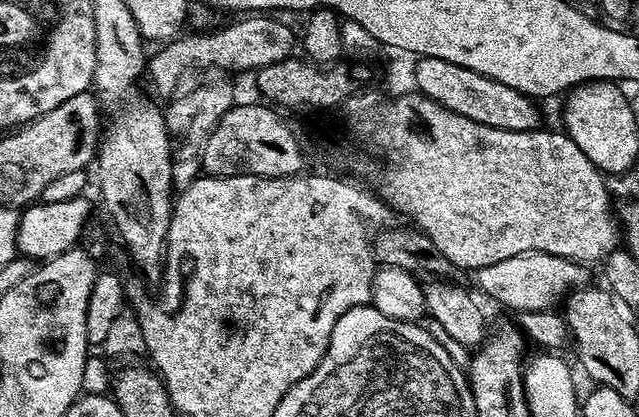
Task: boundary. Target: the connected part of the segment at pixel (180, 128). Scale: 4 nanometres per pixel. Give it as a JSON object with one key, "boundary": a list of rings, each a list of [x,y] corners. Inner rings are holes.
{"boundary":[[[202,84],[199,88],[192,89],[191,92],[184,92],[175,95],[167,103],[171,104],[165,105],[164,108],[166,129],[170,135],[172,182],[174,188],[178,190],[192,186],[192,182],[203,175],[204,142],[208,142],[208,134],[212,134],[220,118],[236,103],[233,90],[226,84]]]}

